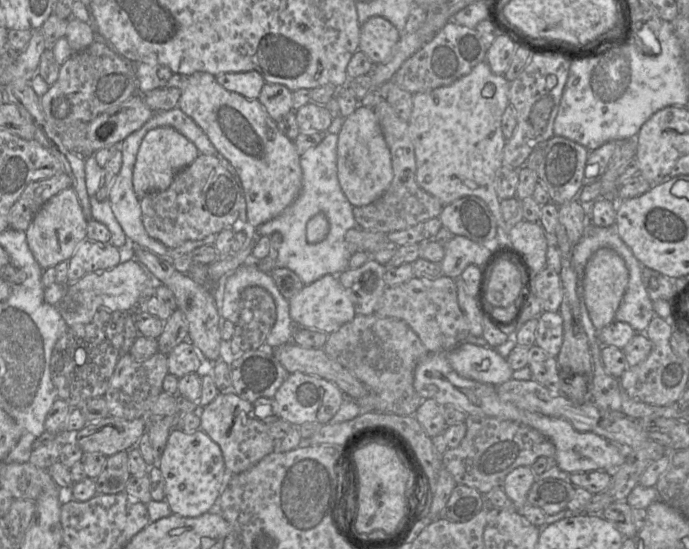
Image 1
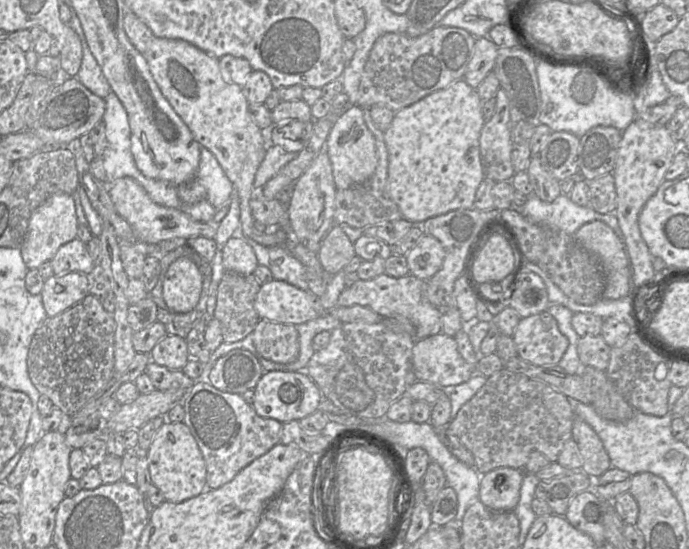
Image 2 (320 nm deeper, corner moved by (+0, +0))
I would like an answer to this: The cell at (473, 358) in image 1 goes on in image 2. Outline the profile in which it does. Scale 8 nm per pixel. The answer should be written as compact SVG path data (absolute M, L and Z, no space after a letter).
M444 333L416 340L412 349L412 371L419 381L450 390L467 382L475 368L460 355L454 337Z

